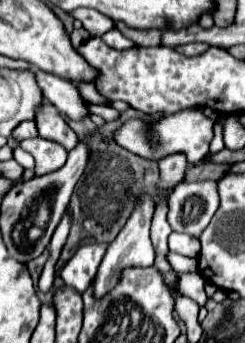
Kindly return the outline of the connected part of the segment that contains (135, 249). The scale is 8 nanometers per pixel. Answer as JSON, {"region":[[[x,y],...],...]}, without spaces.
{"region":[[[143,195],[137,201],[137,207],[135,207],[133,215],[125,223],[125,227],[121,229],[121,233],[117,235],[117,239],[113,243],[109,243],[109,247],[107,247],[103,259],[101,259],[101,265],[99,265],[97,275],[93,279],[95,299],[105,297],[119,283],[119,273],[123,273],[123,269],[129,269],[129,267],[151,267],[153,265],[153,261],[155,261],[155,249],[153,249],[151,239],[149,239],[151,217],[153,217],[153,201],[151,201],[151,197]]]}

